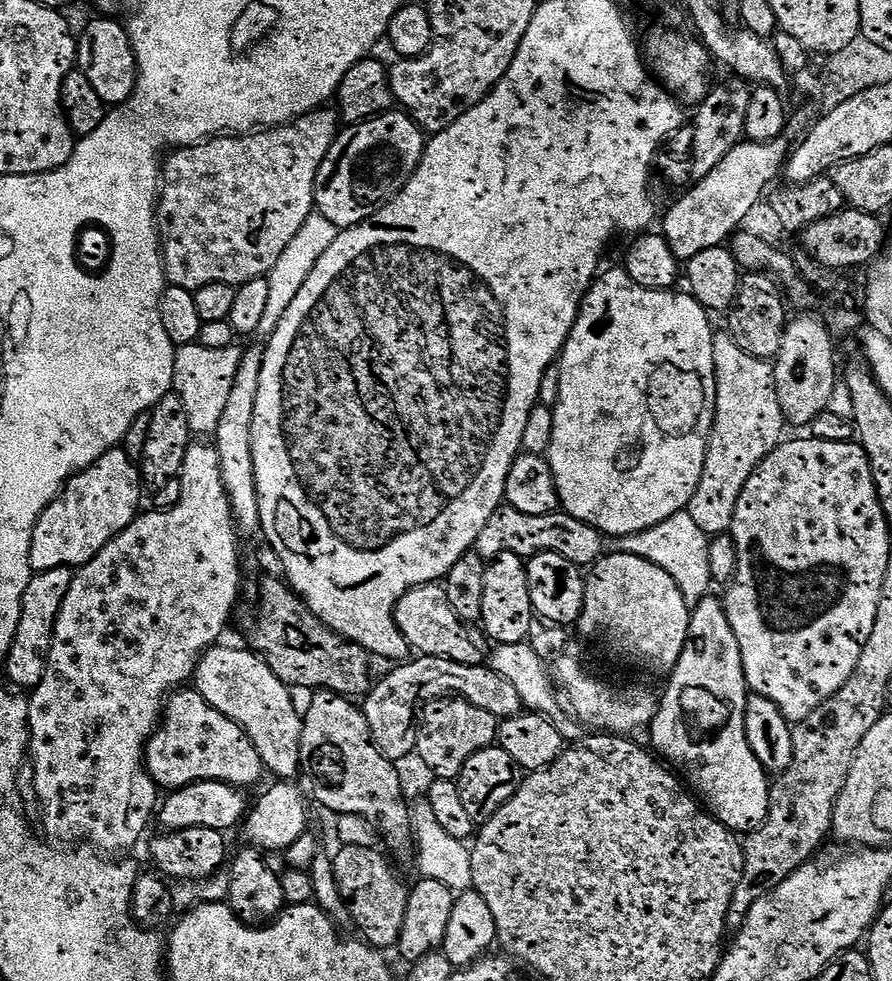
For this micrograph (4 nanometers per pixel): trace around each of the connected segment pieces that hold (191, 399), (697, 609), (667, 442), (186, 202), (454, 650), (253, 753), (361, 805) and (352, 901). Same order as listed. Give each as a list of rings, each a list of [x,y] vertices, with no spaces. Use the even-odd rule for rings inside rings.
[[[197,342],[181,345],[177,349],[173,389],[184,404],[191,433],[212,436],[230,397],[242,352],[240,348],[208,348],[202,345]]]
[[[704,598],[692,608],[688,641],[682,650],[682,658],[678,658],[678,666],[667,677],[668,689],[664,696],[662,692],[659,697],[656,717],[650,725],[651,747],[673,769],[680,768],[679,775],[686,781],[687,787],[699,797],[703,807],[719,824],[726,826],[730,832],[751,834],[757,832],[768,817],[770,776],[765,772],[762,762],[754,758],[754,750],[750,750],[750,742],[746,738],[744,711],[748,705],[750,689],[742,666],[738,638],[730,626],[729,613],[724,611],[723,603],[719,599],[710,599]]]
[[[620,266],[610,269],[608,273],[606,272],[607,271],[605,271],[603,275],[601,275],[599,279],[593,283],[592,287],[589,288],[588,293],[585,294],[584,302],[580,306],[580,312],[576,315],[576,321],[572,327],[572,332],[568,336],[568,341],[566,341],[564,344],[563,352],[561,352],[558,357],[558,368],[560,364],[560,393],[558,393],[556,396],[556,408],[553,407],[551,409],[553,430],[549,446],[546,451],[546,459],[547,464],[553,474],[553,482],[556,483],[556,492],[559,496],[559,507],[563,509],[563,511],[572,515],[574,519],[580,519],[581,522],[588,524],[592,528],[595,528],[605,537],[610,538],[610,536],[614,536],[614,538],[621,538],[624,536],[636,535],[642,531],[650,530],[651,527],[658,526],[659,523],[666,522],[666,520],[672,515],[676,515],[679,512],[685,511],[688,504],[692,500],[694,490],[698,490],[698,482],[702,478],[702,470],[704,469],[704,463],[706,462],[706,454],[708,453],[708,439],[710,439],[712,436],[712,423],[716,417],[716,367],[714,366],[714,342],[716,341],[716,336],[714,335],[714,331],[712,332],[711,322],[708,321],[708,318],[710,318],[710,312],[700,305],[698,301],[694,299],[694,297],[692,297],[687,291],[683,290],[683,292],[680,292],[681,290],[643,288],[642,286],[638,286],[635,282],[633,282],[633,280],[631,280],[628,276],[627,272],[624,271],[623,267]],[[612,296],[636,296],[636,328],[638,328],[638,330],[642,328],[642,336],[644,336],[644,338],[636,338],[636,340],[632,340],[632,346],[628,348],[628,352],[626,352],[626,354],[624,354],[624,350],[622,350],[622,354],[596,354],[596,364],[588,364],[588,362],[584,362],[584,360],[586,360],[586,358],[584,358],[584,356],[586,356],[586,352],[584,352],[584,350],[588,348],[588,346],[586,346],[586,336],[584,336],[584,334],[586,334],[586,330],[592,330],[592,326],[596,326],[596,320],[600,320],[598,312],[604,312],[604,306],[612,306]]]
[[[325,106],[315,112],[308,113],[307,116],[296,117],[290,126],[277,126],[247,134],[214,136],[202,144],[194,144],[190,148],[173,151],[162,164],[162,191],[156,206],[156,227],[160,234],[160,251],[164,257],[165,281],[171,287],[184,288],[194,294],[200,288],[205,288],[211,284],[241,286],[250,283],[252,280],[267,277],[282,256],[283,251],[290,245],[291,239],[302,228],[303,223],[313,216],[314,209],[317,207],[318,183],[316,184],[316,175],[319,174],[320,167],[323,166],[324,159],[327,158],[328,151],[331,150],[332,143],[335,142],[336,135],[340,132],[340,124],[342,125],[341,117],[331,107]]]
[[[439,583],[412,588],[396,604],[396,628],[406,638],[409,649],[421,656],[441,656],[463,664],[483,664],[490,640],[483,631],[473,630],[460,620],[447,601],[445,589]]]
[[[176,690],[167,697],[166,703],[162,709],[162,723],[152,733],[152,737],[148,740],[148,747],[144,749],[144,763],[149,774],[152,775],[152,780],[164,790],[175,790],[185,788],[187,784],[197,784],[199,780],[217,780],[223,784],[234,784],[241,790],[248,790],[251,784],[256,784],[260,780],[260,775],[265,775],[266,769],[262,758],[258,758],[258,750],[254,750],[254,746],[250,742],[250,738],[246,735],[236,723],[230,718],[226,718],[218,710],[214,710],[214,706],[206,698],[202,698],[202,694],[195,690]]]
[[[317,691],[316,696],[308,704],[308,712],[303,713],[302,738],[300,739],[300,767],[303,775],[312,779],[316,787],[316,800],[324,808],[329,808],[332,814],[362,815],[372,821],[379,835],[384,835],[384,844],[394,851],[400,852],[411,845],[414,840],[411,818],[409,816],[409,801],[405,799],[402,786],[399,785],[395,763],[387,760],[376,748],[372,740],[372,731],[366,722],[363,711],[356,708],[347,696],[339,696],[337,692]]]
[[[342,846],[333,855],[335,881],[338,882],[339,892],[342,894],[344,904],[347,906],[349,919],[355,923],[362,932],[363,939],[378,950],[388,950],[399,943],[401,928],[404,925],[406,906],[408,905],[409,887],[404,884],[389,862],[375,847]]]

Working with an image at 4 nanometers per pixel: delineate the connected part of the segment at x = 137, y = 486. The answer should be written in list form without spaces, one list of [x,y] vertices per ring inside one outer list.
[[[120,446],[111,448],[98,458],[98,462],[75,473],[60,495],[44,507],[30,546],[33,573],[55,568],[79,570],[89,564],[119,532],[132,525],[141,511],[141,475],[137,461],[132,461],[122,449]]]

